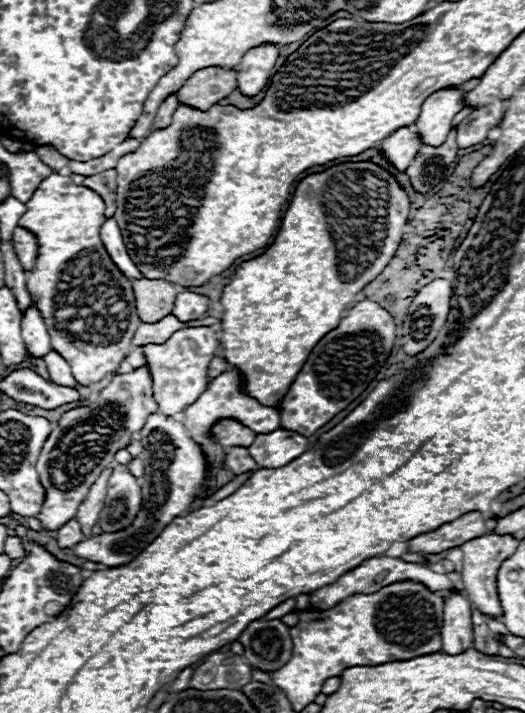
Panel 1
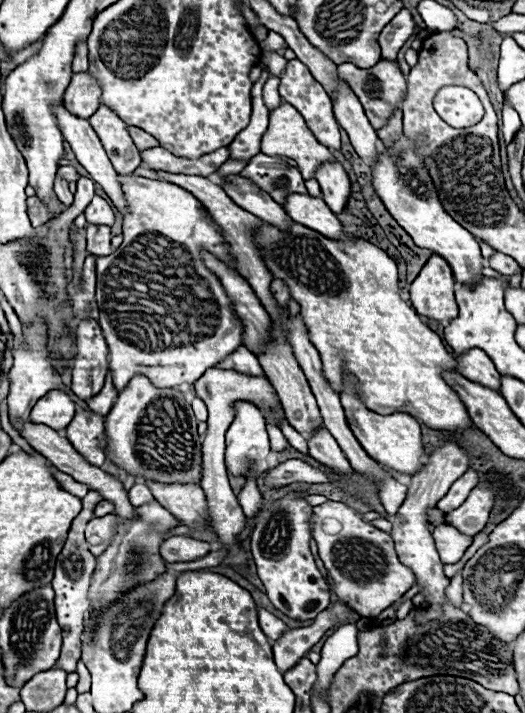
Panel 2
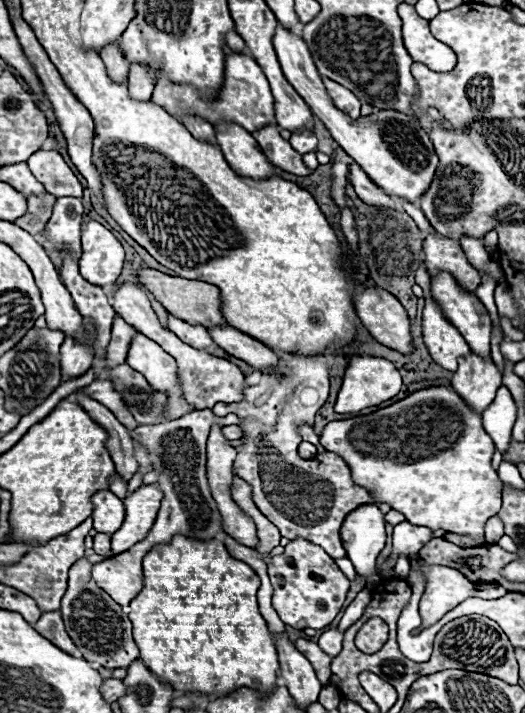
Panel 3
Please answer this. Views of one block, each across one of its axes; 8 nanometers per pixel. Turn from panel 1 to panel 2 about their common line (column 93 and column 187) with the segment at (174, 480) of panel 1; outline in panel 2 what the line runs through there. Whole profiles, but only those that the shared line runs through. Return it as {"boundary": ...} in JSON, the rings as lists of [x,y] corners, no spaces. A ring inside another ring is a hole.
{"boundary":[[[172,536],[160,544],[160,556],[166,562],[190,562],[210,552],[210,544],[192,540],[188,536]]]}

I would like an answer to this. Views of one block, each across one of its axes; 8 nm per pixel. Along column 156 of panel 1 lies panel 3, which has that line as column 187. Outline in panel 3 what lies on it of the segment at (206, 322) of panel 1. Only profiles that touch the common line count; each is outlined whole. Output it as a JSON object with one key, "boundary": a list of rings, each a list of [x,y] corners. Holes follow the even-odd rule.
{"boundary":[[[168,314],[168,328],[180,340],[184,340],[186,344],[190,344],[192,348],[208,348],[208,346],[214,344],[204,326],[192,326],[192,324],[188,324],[188,322],[172,316],[172,314]]]}

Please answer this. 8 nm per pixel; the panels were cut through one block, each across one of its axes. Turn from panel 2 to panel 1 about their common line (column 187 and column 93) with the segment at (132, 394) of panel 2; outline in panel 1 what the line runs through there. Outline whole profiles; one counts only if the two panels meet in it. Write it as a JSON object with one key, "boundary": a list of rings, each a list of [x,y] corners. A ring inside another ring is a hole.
{"boundary":[[[144,364],[128,374],[114,376],[112,382],[98,392],[94,402],[86,402],[84,406],[62,414],[36,462],[40,484],[44,488],[44,504],[38,514],[44,530],[60,530],[62,524],[74,518],[78,504],[86,498],[100,472],[114,462],[114,454],[124,450],[144,428],[146,418],[156,412],[158,402],[152,392],[152,374]]]}

